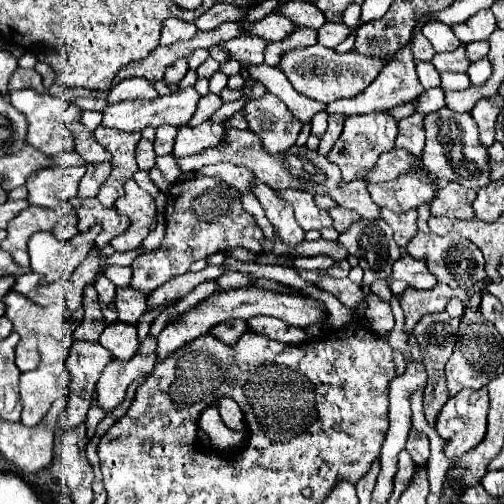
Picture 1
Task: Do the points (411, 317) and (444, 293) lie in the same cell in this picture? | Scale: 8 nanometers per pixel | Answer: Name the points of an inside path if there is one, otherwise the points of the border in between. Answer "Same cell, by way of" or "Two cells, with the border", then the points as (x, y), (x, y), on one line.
Same cell, by way of (420, 301)

